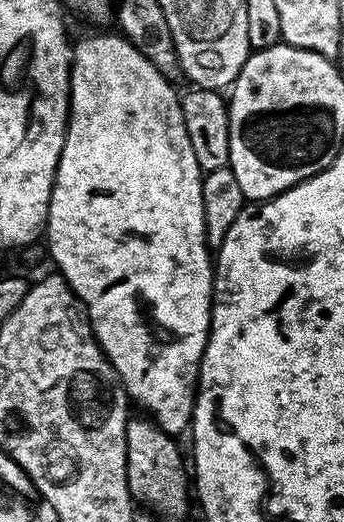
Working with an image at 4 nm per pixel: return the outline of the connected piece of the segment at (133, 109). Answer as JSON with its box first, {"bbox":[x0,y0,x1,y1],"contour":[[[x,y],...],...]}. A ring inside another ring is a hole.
{"bbox":[43,35,215,435],"contour":[[[116,35],[117,37],[89,37],[86,41],[81,41],[72,46],[73,63],[69,70],[69,126],[65,132],[65,146],[61,152],[61,158],[57,164],[57,174],[53,180],[53,190],[51,191],[51,203],[49,204],[49,220],[45,223],[43,230],[44,236],[49,236],[49,253],[53,256],[53,261],[57,264],[56,272],[65,278],[66,283],[71,287],[71,291],[77,296],[78,301],[85,306],[89,325],[93,329],[93,338],[99,343],[99,347],[105,352],[105,358],[113,364],[113,369],[121,382],[121,387],[125,391],[125,396],[130,402],[133,401],[137,405],[142,405],[144,412],[148,414],[152,420],[156,421],[157,426],[164,433],[170,435],[178,435],[190,428],[193,419],[193,405],[197,401],[197,379],[201,375],[201,360],[203,359],[203,351],[205,344],[209,341],[209,312],[213,310],[213,275],[215,272],[215,261],[211,256],[211,250],[205,243],[205,220],[203,219],[203,187],[201,179],[203,171],[199,167],[199,163],[195,159],[195,151],[191,151],[191,139],[187,139],[187,127],[183,123],[183,111],[181,110],[181,97],[179,93],[173,90],[174,82],[170,78],[164,77],[162,73],[155,67],[151,67],[151,63],[147,63],[147,59],[143,59],[143,55],[139,55],[139,51],[133,46],[130,41],[125,40],[124,36]]]}

